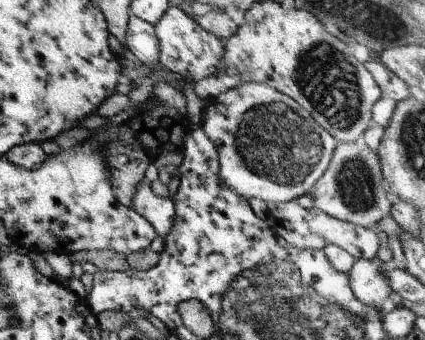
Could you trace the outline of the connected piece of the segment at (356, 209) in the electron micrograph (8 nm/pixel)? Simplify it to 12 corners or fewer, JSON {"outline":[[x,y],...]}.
{"outline":[[337,143],[308,193],[322,213],[376,230],[392,198],[378,154]]}

